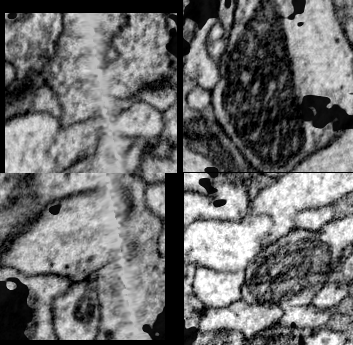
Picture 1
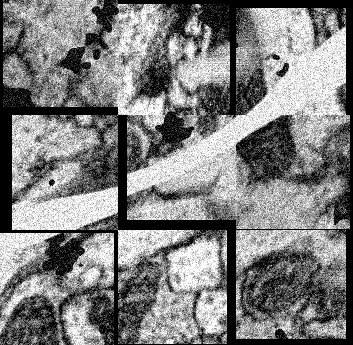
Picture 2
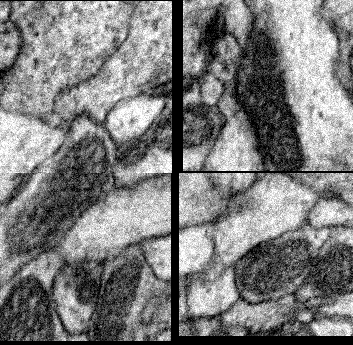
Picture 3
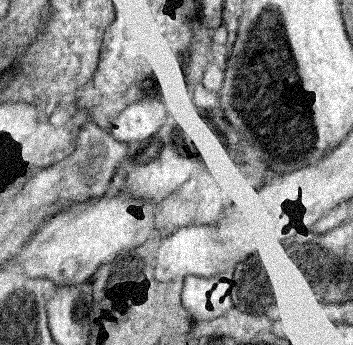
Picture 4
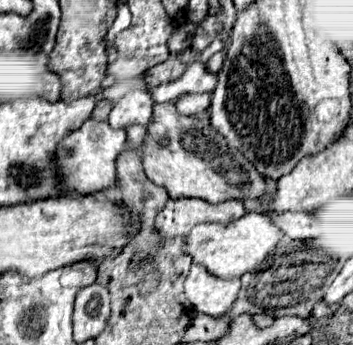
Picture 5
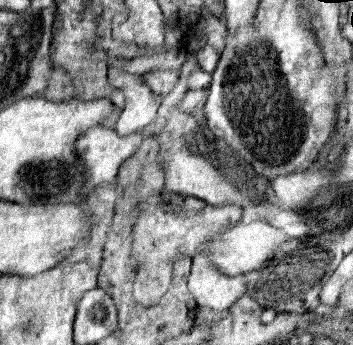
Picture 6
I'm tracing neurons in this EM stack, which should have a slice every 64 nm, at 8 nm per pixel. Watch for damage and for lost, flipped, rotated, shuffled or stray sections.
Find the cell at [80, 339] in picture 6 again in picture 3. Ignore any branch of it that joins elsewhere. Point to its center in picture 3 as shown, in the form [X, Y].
[75, 291]

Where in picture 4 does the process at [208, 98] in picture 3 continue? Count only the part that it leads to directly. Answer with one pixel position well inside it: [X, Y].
[214, 78]

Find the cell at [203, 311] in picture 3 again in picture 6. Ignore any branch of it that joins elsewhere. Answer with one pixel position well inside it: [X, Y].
[211, 289]

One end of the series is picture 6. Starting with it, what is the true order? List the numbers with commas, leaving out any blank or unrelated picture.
6, 5, 1, 4, 2, 3

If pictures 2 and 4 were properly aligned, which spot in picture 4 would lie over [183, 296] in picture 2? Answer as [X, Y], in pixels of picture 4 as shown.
[168, 287]

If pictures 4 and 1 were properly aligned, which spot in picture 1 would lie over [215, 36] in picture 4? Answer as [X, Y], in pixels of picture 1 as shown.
[211, 30]

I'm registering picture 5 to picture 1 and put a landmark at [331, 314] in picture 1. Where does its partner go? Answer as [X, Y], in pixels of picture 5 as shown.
[328, 322]

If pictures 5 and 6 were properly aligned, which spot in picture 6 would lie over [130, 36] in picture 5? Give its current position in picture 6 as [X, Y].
[128, 33]

